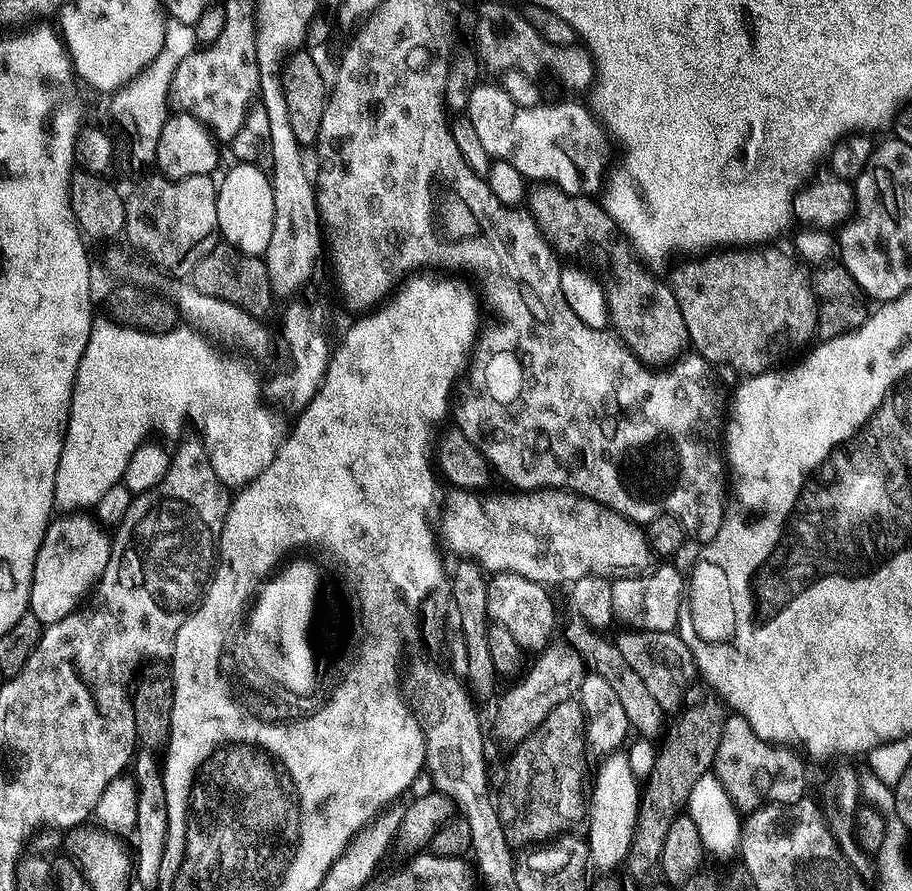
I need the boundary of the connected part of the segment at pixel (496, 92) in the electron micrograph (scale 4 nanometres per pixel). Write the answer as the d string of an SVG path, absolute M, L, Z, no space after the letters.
M477 83L469 93L466 117L474 124L479 141L493 161L505 160L529 181L557 184L563 192L575 196L592 198L600 187L605 187L604 175L612 160L612 148L604 133L605 125L587 103L575 104L572 100L564 100L561 104L516 104L515 98L506 89L484 83Z

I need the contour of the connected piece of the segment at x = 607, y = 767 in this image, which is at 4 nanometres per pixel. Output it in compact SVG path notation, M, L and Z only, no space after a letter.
M617 750L610 756L603 757L600 773L596 776L596 789L592 792L592 801L586 804L586 824L588 820L589 865L597 868L597 873L612 874L625 863L630 850L636 819L639 816L641 785L631 772L627 751Z

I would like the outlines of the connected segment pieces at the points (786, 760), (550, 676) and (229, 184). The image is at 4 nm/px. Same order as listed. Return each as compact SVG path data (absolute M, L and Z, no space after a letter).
M739 714L725 719L722 738L718 742L714 775L722 782L726 794L736 804L737 809L751 810L762 804L793 804L805 799L804 764L799 751L791 752L791 747L780 742L764 740Z
M567 642L553 643L543 649L532 664L532 669L500 700L500 728L508 736L523 739L532 733L563 700L577 691L586 675L586 660Z
M236 162L233 165L233 168L224 177L219 177L218 180L218 187L216 189L218 222L216 223L216 227L222 240L238 249L242 254L263 257L274 229L274 190L272 189L272 177L265 169L253 164Z

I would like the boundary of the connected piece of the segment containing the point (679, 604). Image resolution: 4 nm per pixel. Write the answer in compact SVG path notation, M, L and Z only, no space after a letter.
M660 562L657 568L649 567L639 574L624 574L612 585L612 610L617 617L625 620L625 625L636 630L650 632L676 632L682 609L686 604L686 576L672 565Z

